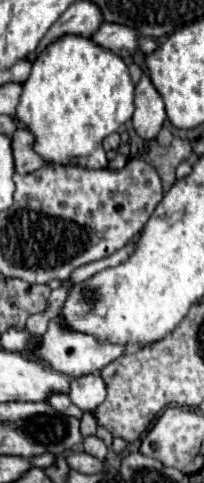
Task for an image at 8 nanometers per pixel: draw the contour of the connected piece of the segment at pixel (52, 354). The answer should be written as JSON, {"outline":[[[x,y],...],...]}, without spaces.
{"outline":[[[58,314],[56,318],[50,320],[48,324],[48,330],[42,338],[36,340],[36,356],[50,364],[54,370],[66,374],[66,376],[72,376],[72,378],[78,378],[78,376],[84,376],[84,374],[94,374],[94,372],[100,372],[106,364],[110,364],[112,360],[116,360],[118,356],[122,356],[126,350],[126,346],[120,346],[120,344],[112,344],[108,340],[100,342],[96,340],[94,336],[90,334],[84,334],[84,332],[74,332],[66,326],[64,322],[64,316]]]}

